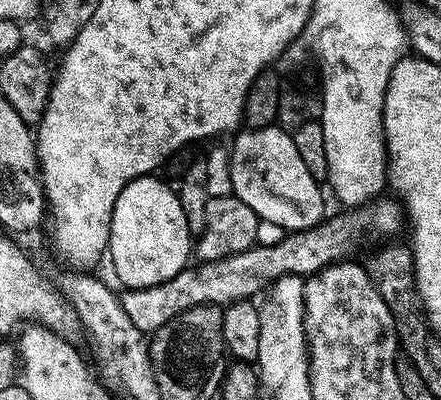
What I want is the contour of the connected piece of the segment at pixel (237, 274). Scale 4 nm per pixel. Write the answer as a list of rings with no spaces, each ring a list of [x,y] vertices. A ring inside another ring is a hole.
[[[383,195],[365,205],[348,208],[339,211],[335,218],[324,220],[311,229],[302,229],[299,233],[288,232],[282,241],[276,245],[259,245],[253,249],[246,249],[244,253],[232,253],[231,256],[220,261],[206,261],[196,264],[194,267],[182,269],[173,279],[165,283],[157,283],[153,287],[144,289],[127,289],[122,294],[121,300],[129,319],[133,321],[133,327],[137,327],[144,335],[153,335],[169,319],[181,315],[181,311],[189,311],[198,305],[218,305],[226,307],[235,301],[246,301],[254,298],[254,293],[259,293],[263,288],[274,286],[284,279],[306,279],[314,273],[320,273],[322,269],[328,269],[330,265],[338,265],[340,261],[346,261],[352,256],[351,252],[362,243],[366,237],[383,237],[379,239],[395,239],[399,232],[405,229],[405,214],[402,204],[394,196]]]

